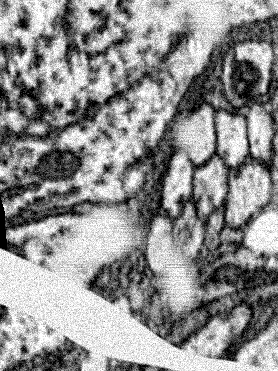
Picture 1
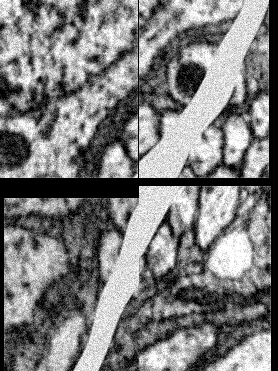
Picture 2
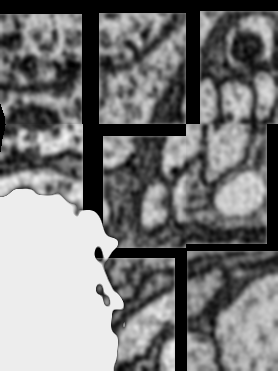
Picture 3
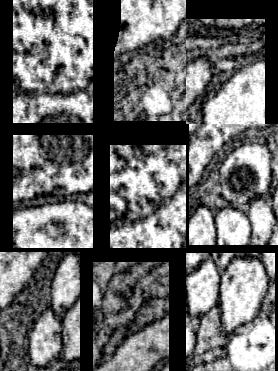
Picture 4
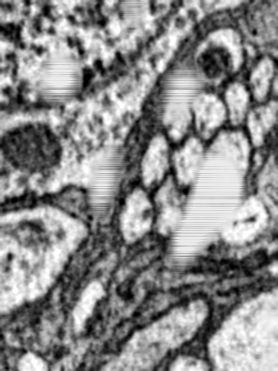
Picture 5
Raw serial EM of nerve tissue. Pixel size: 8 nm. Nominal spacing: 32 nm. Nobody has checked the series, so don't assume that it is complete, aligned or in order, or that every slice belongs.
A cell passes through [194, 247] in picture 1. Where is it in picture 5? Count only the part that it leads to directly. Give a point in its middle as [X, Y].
[168, 200]

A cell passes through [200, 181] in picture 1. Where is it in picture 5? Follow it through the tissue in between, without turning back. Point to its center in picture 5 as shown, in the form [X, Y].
[188, 158]

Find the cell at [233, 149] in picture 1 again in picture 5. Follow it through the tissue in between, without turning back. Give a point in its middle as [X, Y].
[210, 112]

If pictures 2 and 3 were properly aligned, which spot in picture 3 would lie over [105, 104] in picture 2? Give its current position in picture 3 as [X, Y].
[160, 85]

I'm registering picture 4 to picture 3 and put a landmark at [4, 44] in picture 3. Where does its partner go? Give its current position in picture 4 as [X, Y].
[34, 51]

